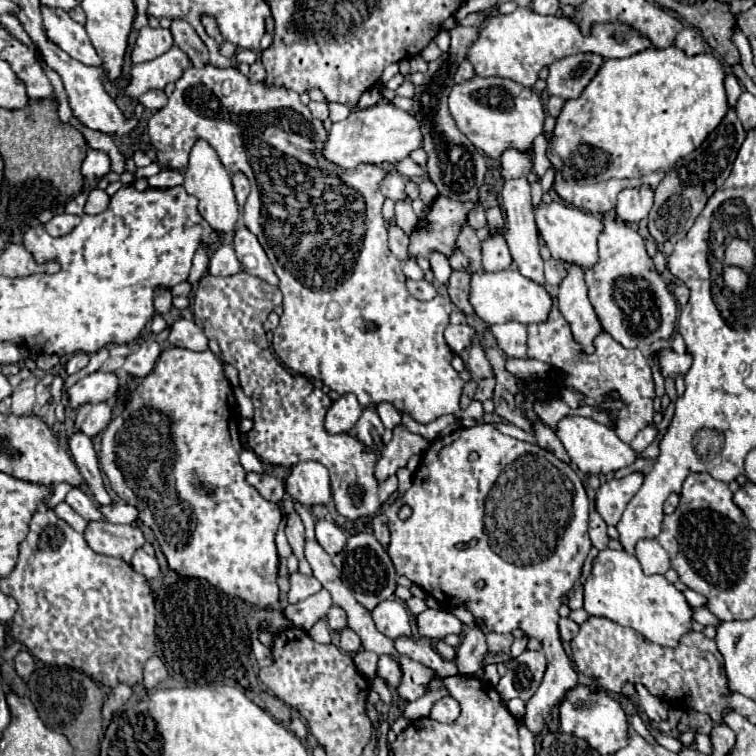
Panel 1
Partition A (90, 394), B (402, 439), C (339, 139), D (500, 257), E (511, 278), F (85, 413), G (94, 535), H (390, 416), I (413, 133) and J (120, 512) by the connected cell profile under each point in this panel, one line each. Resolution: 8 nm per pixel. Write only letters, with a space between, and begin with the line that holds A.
A
B
C I
D
E
F
G
H
J

